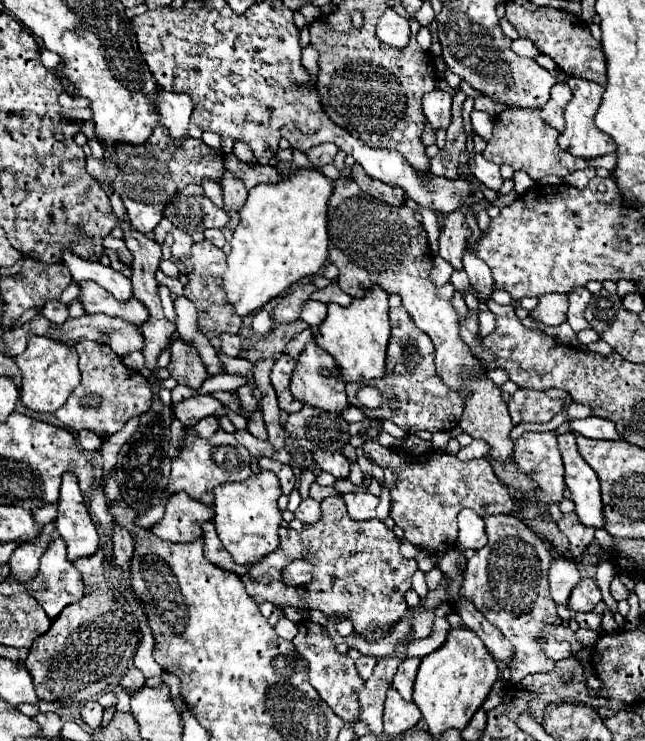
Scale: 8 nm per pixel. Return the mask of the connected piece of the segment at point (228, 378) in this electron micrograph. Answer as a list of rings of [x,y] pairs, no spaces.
[[[218,374],[218,376],[212,376],[212,378],[208,378],[204,384],[202,384],[202,388],[200,388],[200,392],[198,394],[212,394],[214,390],[216,392],[234,392],[236,388],[240,388],[240,386],[244,386],[248,380],[246,380],[246,376],[242,376],[242,374]]]

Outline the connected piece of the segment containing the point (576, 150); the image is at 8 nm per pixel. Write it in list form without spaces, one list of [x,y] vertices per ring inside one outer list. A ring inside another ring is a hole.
[[[568,78],[568,86],[574,92],[574,98],[570,100],[570,104],[566,106],[564,118],[566,118],[566,128],[564,132],[558,136],[558,144],[566,150],[572,152],[578,158],[596,158],[596,156],[604,156],[604,154],[612,154],[616,152],[614,148],[614,140],[610,140],[610,136],[602,134],[596,124],[594,124],[594,114],[602,102],[602,94],[604,94],[604,86],[596,84],[596,82],[586,82],[582,78]]]

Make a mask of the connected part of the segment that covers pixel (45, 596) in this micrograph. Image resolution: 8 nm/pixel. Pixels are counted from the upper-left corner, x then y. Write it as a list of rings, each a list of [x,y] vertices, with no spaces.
[[[54,538],[50,548],[44,552],[44,556],[40,558],[40,568],[38,574],[34,576],[34,580],[30,582],[30,596],[44,608],[46,616],[50,620],[54,620],[68,604],[78,602],[84,596],[84,584],[82,584],[82,576],[76,570],[76,566],[72,562],[68,562],[66,558],[66,542],[62,538]]]

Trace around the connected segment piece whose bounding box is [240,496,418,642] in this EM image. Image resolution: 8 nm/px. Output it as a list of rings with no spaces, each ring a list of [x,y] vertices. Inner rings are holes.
[[[328,496],[322,500],[322,516],[316,524],[304,526],[302,530],[280,528],[280,546],[270,556],[266,556],[266,560],[258,562],[246,574],[242,574],[240,580],[244,582],[246,592],[256,600],[256,604],[272,602],[274,606],[280,606],[280,608],[292,606],[292,608],[304,608],[304,610],[320,610],[324,616],[334,620],[348,618],[354,624],[354,630],[362,638],[374,642],[384,638],[388,630],[398,622],[398,618],[402,618],[408,612],[404,592],[410,588],[410,578],[416,570],[418,570],[416,560],[406,560],[400,554],[400,542],[396,534],[384,526],[384,522],[376,518],[362,520],[362,522],[350,520],[346,502],[342,500],[342,496]],[[298,558],[304,558],[312,564],[312,580],[304,586],[308,590],[306,598],[298,598],[296,588],[288,586],[282,580],[282,562],[292,562]]]

